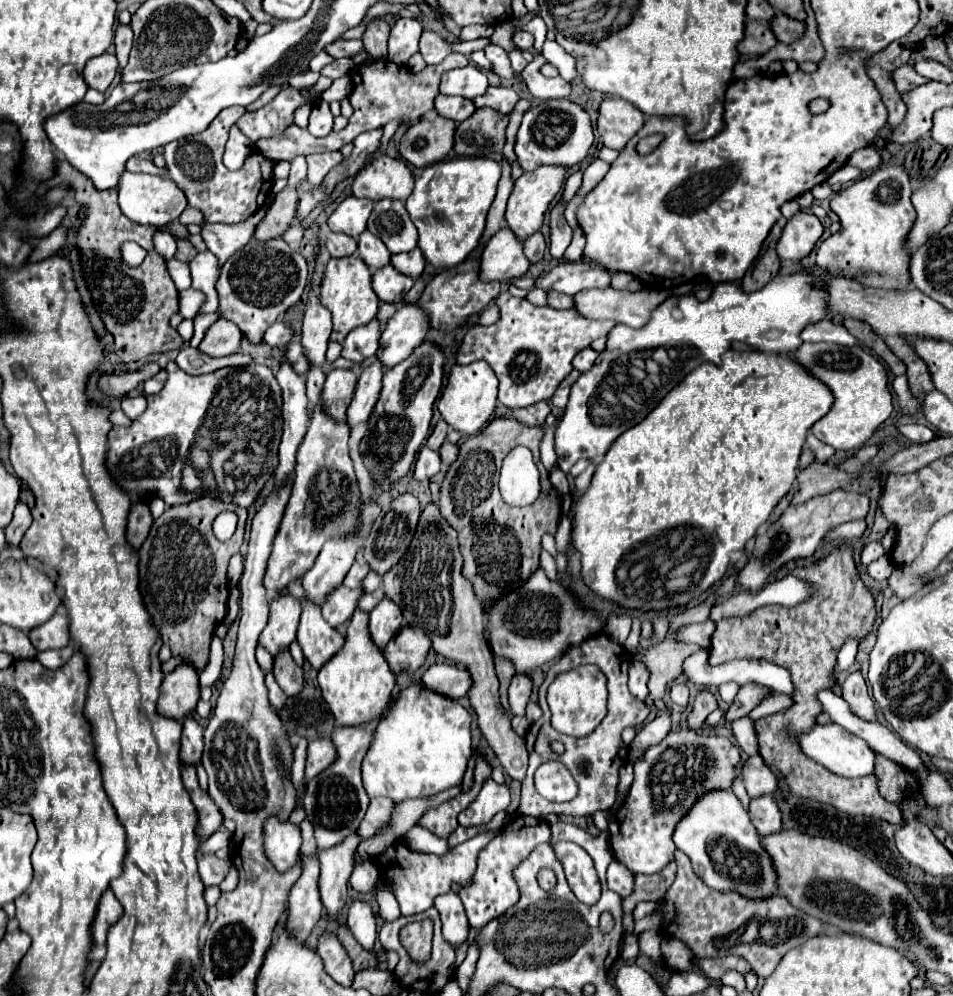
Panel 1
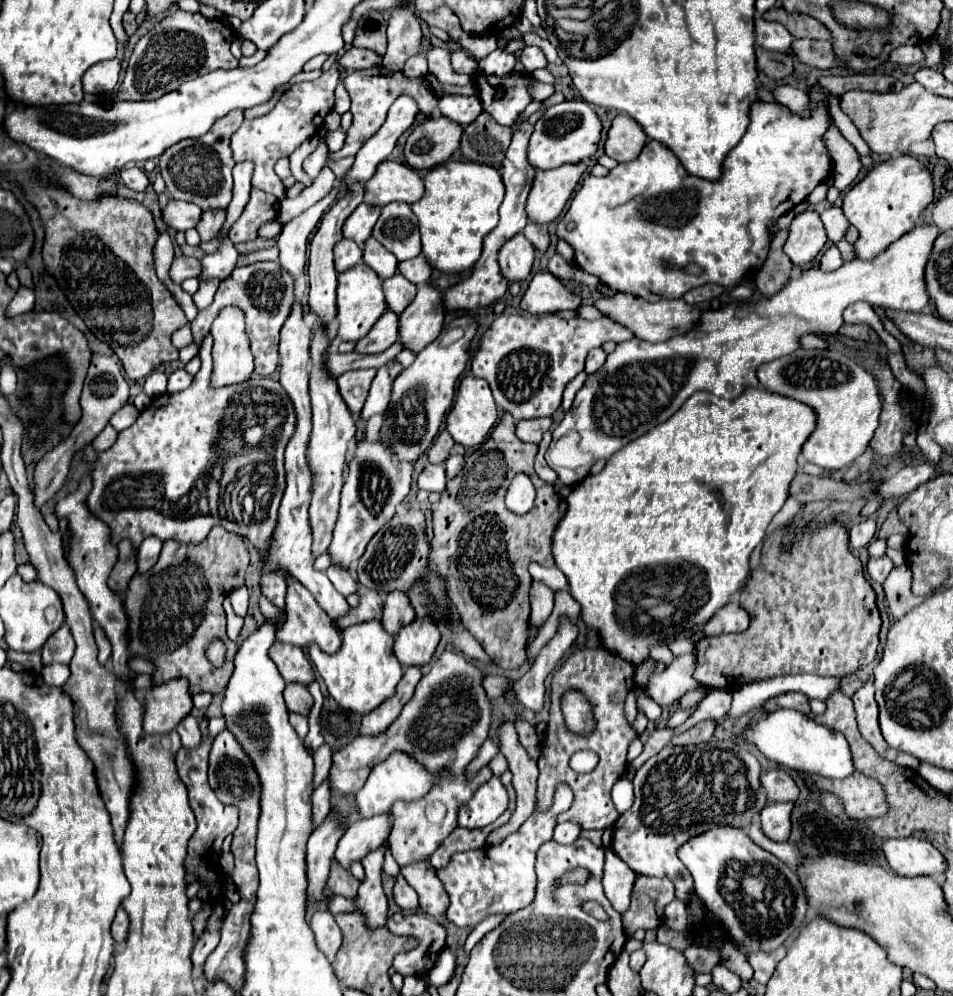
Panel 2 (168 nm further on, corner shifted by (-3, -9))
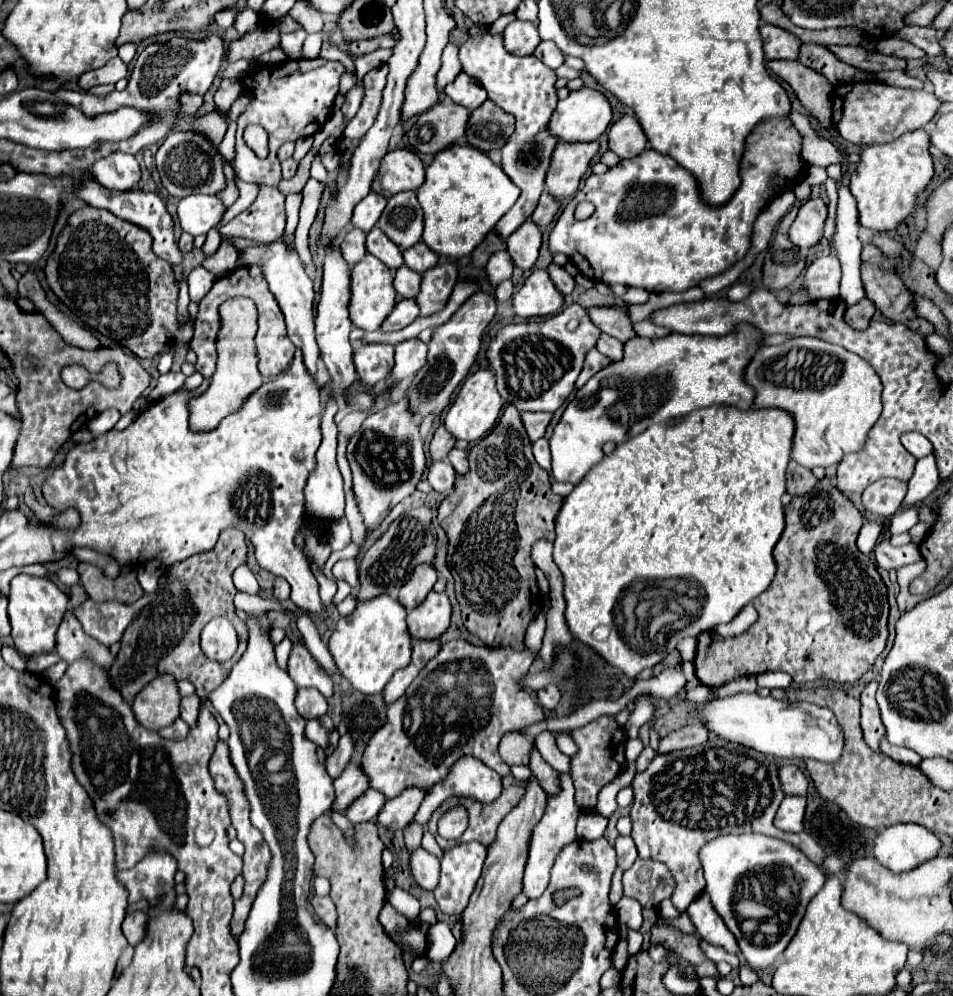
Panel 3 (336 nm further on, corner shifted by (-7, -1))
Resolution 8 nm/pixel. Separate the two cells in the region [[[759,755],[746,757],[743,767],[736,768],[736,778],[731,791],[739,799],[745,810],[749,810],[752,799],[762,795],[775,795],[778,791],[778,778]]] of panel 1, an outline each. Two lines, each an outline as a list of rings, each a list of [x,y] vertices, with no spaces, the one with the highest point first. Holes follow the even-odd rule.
[[[759,755],[746,757],[742,767],[743,782],[751,799],[762,795],[775,795],[778,778]]]
[[[736,768],[736,778],[734,778],[734,782],[732,783],[731,791],[734,792],[734,795],[739,799],[739,802],[742,804],[745,810],[749,810],[749,804],[751,802],[751,798],[747,794],[745,783],[743,782],[742,768]]]

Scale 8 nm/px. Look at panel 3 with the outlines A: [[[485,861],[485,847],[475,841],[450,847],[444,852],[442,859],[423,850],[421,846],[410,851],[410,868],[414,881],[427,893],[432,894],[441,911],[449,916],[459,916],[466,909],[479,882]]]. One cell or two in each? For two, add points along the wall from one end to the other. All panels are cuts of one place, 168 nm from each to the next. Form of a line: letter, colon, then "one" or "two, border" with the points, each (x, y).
A: two, border (440, 859), (438, 883), (434, 887), (432, 894)

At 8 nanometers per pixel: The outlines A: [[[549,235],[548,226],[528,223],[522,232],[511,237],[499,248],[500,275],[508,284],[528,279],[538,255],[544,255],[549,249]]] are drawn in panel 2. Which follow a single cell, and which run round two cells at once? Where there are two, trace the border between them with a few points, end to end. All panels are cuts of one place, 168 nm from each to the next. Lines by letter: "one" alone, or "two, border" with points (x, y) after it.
A: two, border (522, 232), (535, 249), (537, 255)

